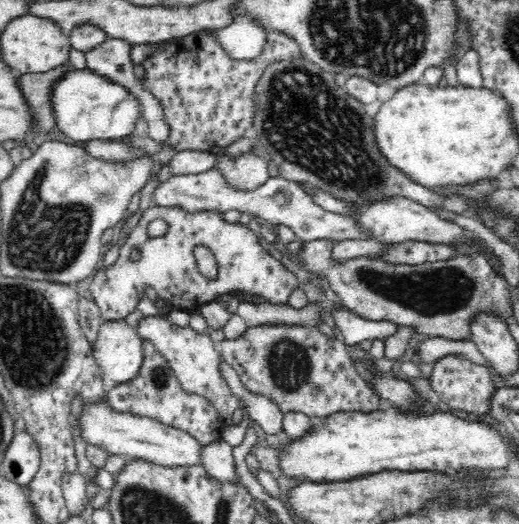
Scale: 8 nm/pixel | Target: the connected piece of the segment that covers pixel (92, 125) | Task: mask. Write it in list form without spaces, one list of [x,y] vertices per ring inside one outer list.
[[[88,69],[71,72],[54,87],[54,125],[76,143],[93,139],[124,140],[139,132],[142,120],[140,100],[121,84]]]

